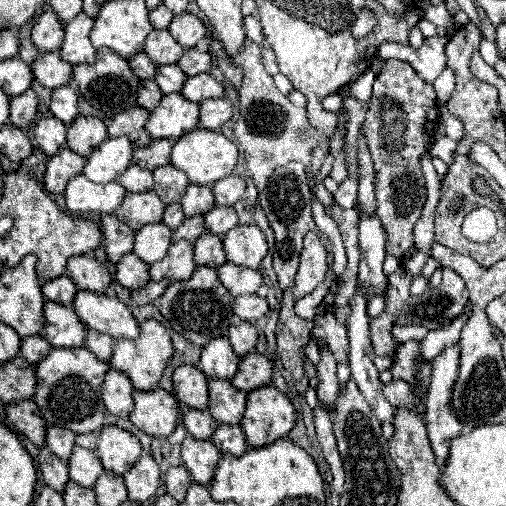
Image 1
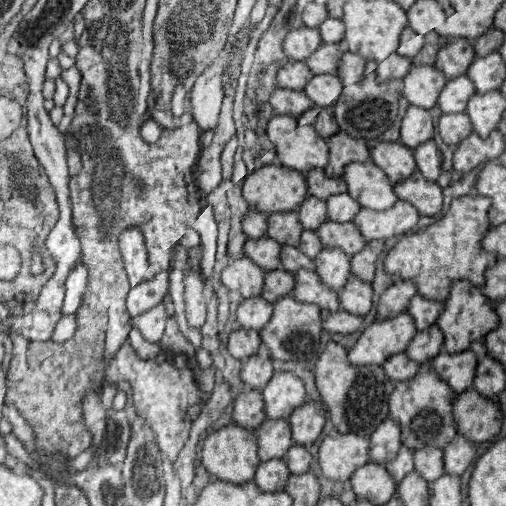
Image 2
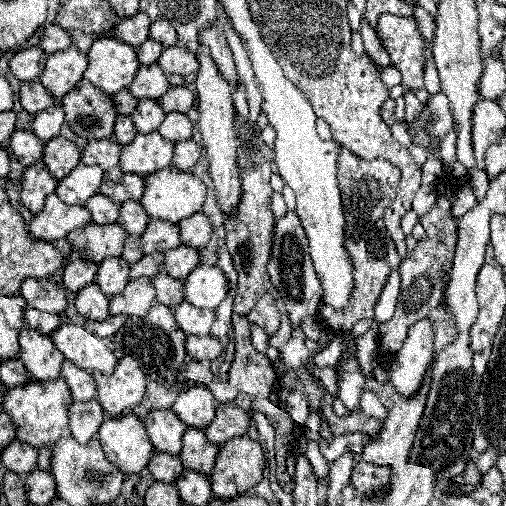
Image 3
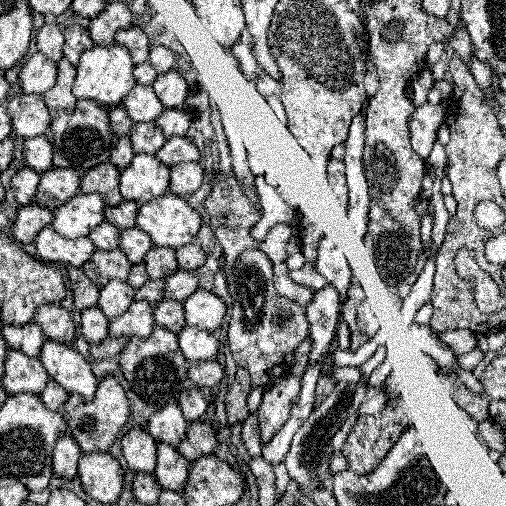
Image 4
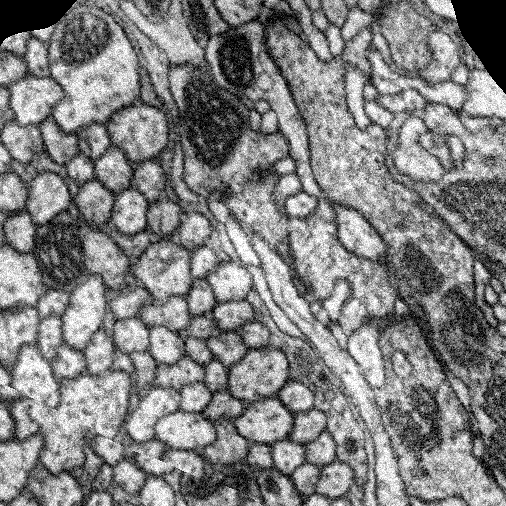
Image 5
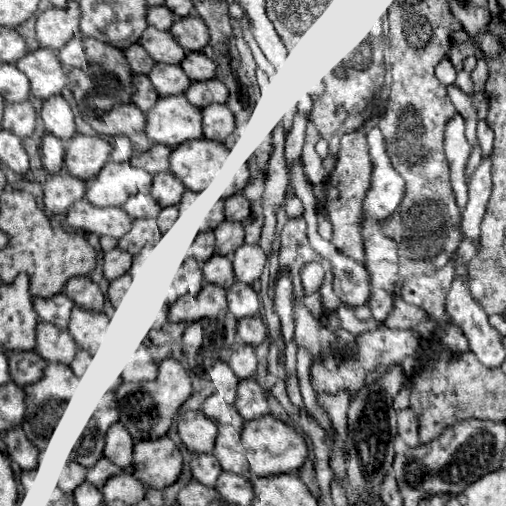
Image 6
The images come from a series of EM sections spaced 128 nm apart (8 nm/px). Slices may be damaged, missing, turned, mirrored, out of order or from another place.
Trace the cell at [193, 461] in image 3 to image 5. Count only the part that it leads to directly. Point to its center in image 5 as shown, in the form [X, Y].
[113, 169]

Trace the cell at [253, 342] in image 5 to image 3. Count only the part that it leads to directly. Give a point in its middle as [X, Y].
[196, 233]

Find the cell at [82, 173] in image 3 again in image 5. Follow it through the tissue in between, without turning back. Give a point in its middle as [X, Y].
[182, 430]

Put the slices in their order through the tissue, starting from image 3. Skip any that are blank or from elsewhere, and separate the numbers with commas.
3, 1, 4, 6, 2, 5

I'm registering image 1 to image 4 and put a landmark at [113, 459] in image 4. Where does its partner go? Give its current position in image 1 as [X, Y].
[170, 398]

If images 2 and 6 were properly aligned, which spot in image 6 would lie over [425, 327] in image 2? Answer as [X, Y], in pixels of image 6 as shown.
[62, 322]

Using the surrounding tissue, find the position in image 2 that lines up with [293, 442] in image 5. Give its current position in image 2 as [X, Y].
[306, 95]

